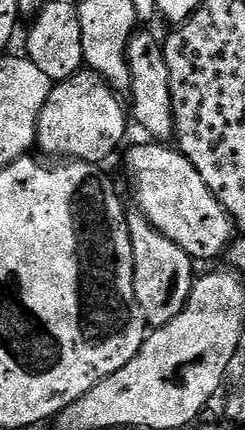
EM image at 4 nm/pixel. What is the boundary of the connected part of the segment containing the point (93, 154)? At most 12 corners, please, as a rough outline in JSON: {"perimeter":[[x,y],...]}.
{"perimeter":[[89,68],[51,85],[39,151],[105,163],[128,110]]}

